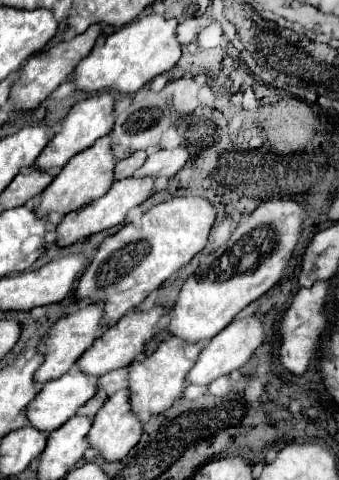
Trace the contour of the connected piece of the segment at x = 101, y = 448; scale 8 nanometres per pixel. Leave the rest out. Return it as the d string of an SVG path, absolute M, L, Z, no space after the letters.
M127 389L111 395L97 411L87 441L101 453L105 461L119 461L125 457L141 437L141 421L129 409Z

